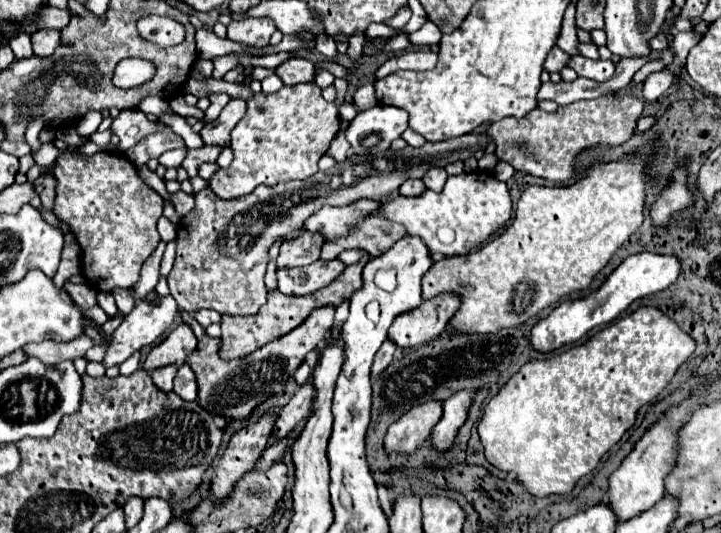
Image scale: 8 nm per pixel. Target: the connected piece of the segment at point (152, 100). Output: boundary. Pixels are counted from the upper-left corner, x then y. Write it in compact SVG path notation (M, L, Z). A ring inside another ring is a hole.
M144 97L144 101L138 105L138 109L142 109L146 115L150 113L150 115L160 117L166 109L170 109L170 105L162 97Z

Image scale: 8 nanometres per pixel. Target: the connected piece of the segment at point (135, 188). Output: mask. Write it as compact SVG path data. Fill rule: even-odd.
M68 147L56 157L52 175L56 179L54 215L70 227L76 237L76 243L82 249L82 275L88 285L104 293L110 293L116 287L132 289L140 277L142 263L160 243L156 223L162 217L162 197L140 179L138 169L124 155L110 155L100 151L86 157L74 153L74 149Z

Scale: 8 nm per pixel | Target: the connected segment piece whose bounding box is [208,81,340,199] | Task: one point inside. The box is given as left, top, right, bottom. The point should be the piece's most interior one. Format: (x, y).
(283, 135)

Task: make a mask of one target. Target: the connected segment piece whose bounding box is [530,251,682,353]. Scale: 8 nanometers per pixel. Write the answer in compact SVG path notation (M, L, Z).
M648 251L630 255L614 269L614 273L606 279L606 283L596 293L584 299L566 301L560 307L556 307L546 319L540 319L530 331L530 345L538 353L550 353L550 351L560 349L562 345L578 341L582 335L586 335L596 325L604 325L616 319L622 311L630 307L632 301L668 289L672 283L676 283L680 269L682 269L680 261L674 255L656 255Z

